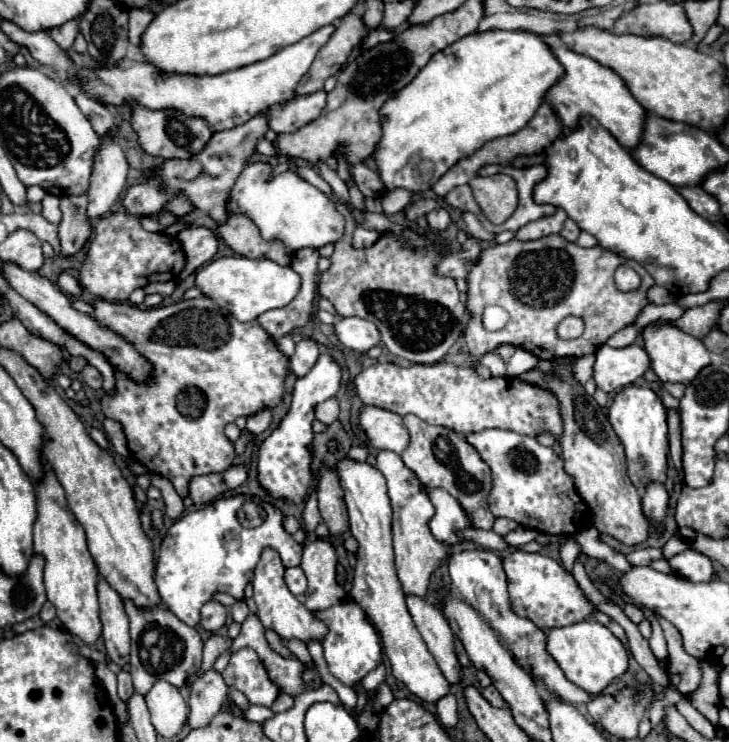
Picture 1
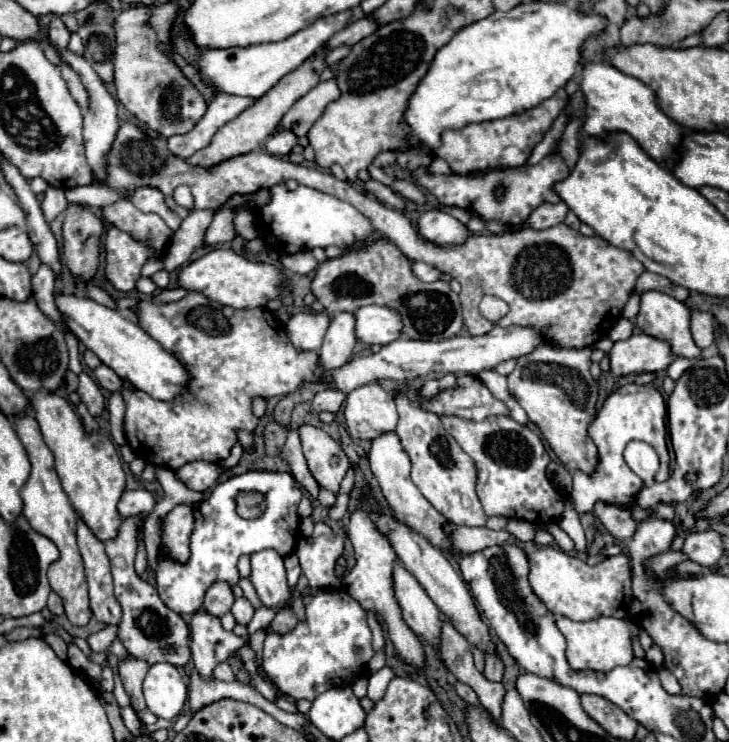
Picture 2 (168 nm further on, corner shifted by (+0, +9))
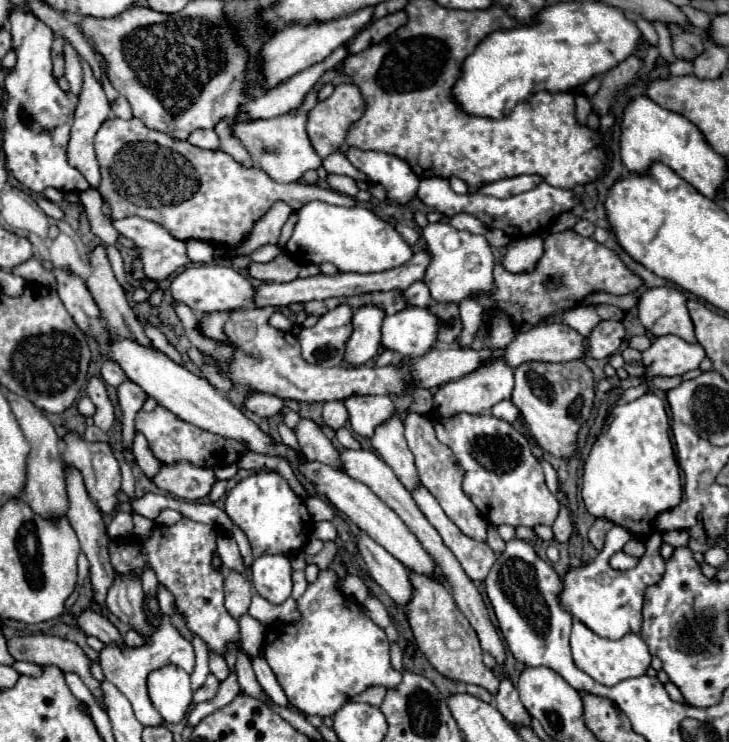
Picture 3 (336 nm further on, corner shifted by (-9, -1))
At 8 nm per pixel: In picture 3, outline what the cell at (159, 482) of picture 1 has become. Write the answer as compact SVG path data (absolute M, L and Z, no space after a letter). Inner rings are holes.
M181 518L173 526L153 524L145 540L135 534L127 538L109 540L111 566L117 576L139 576L145 566L151 566L159 584L165 586L175 596L175 610L185 616L185 624L191 632L199 634L207 648L215 654L223 654L229 642L239 642L239 624L227 612L223 604L223 580L225 574L221 568L211 564L217 552L217 532L215 528Z

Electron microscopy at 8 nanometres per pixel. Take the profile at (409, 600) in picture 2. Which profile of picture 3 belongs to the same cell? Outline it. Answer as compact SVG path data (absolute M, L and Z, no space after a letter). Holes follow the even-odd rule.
M365 532L357 534L357 548L367 564L371 578L401 606L409 600L409 570L389 554L381 544L377 544Z

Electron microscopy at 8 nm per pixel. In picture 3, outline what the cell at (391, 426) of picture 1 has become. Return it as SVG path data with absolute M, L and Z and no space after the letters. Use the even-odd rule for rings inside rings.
M349 396L343 400L349 422L355 434L371 438L377 424L383 424L393 414L391 396Z

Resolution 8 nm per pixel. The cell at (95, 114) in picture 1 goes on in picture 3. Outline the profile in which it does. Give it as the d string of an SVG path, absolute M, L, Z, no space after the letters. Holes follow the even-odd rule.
M71 44L63 46L63 58L65 58L65 78L71 86L71 92L77 96L81 92L81 60Z

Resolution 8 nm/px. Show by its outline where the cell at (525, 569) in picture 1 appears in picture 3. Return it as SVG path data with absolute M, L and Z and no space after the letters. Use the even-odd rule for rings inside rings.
M613 526L605 536L605 546L597 554L597 558L581 568L571 568L567 576L563 578L565 590L561 592L561 604L567 612L571 612L575 618L579 618L587 628L591 628L595 634L611 640L619 640L625 634L639 634L641 630L641 608L643 608L643 596L645 588L657 584L665 574L665 560L661 558L659 550L663 544L661 532L653 532L647 538L647 550L645 556L639 560L639 564L631 570L613 570L609 566L609 558L615 552L621 552L623 546L631 540L631 532L627 532L621 526Z

